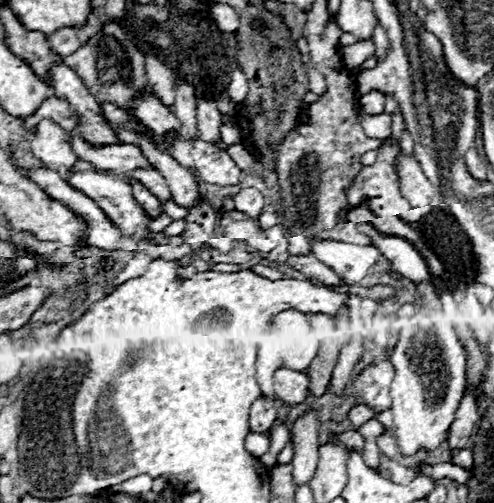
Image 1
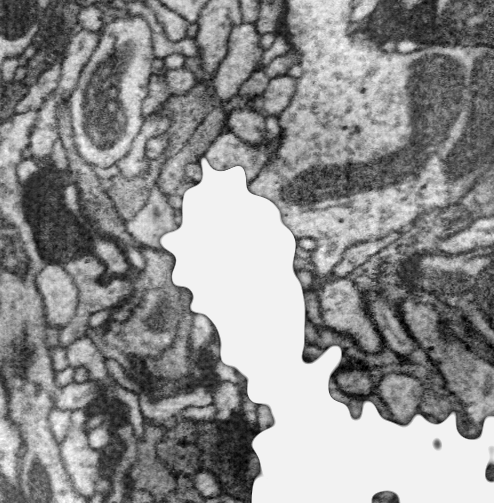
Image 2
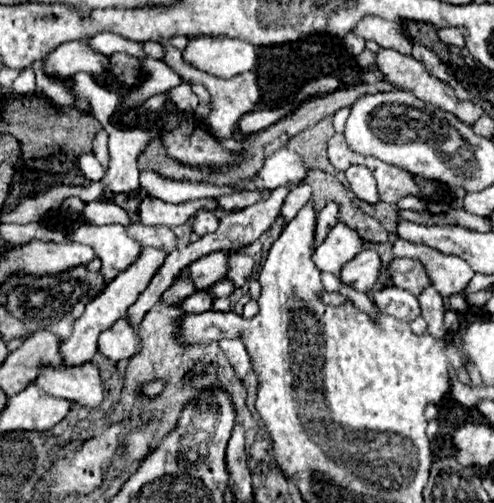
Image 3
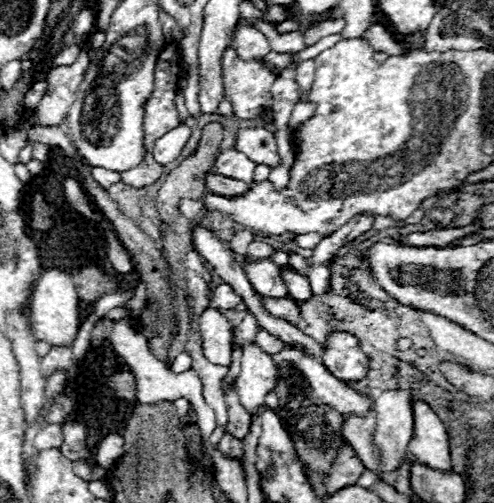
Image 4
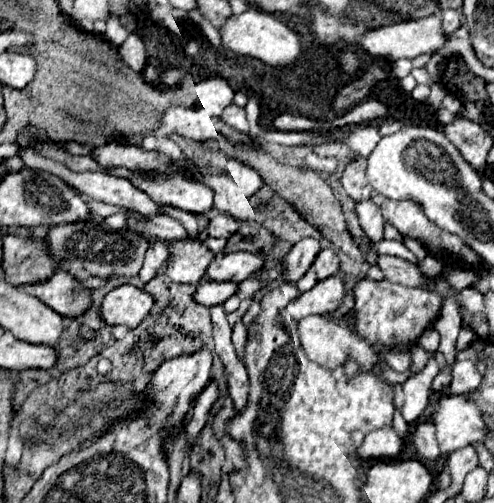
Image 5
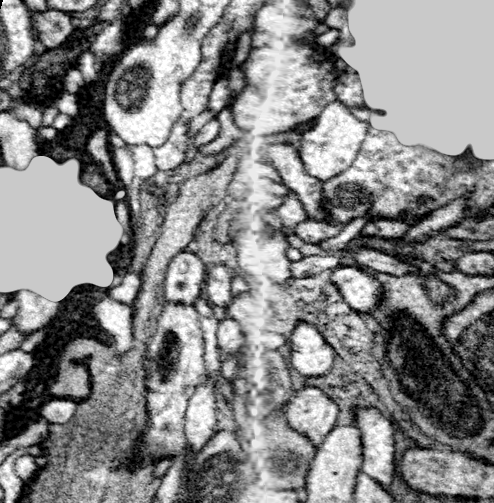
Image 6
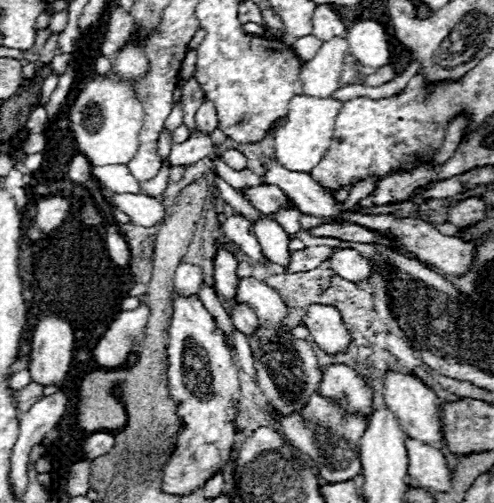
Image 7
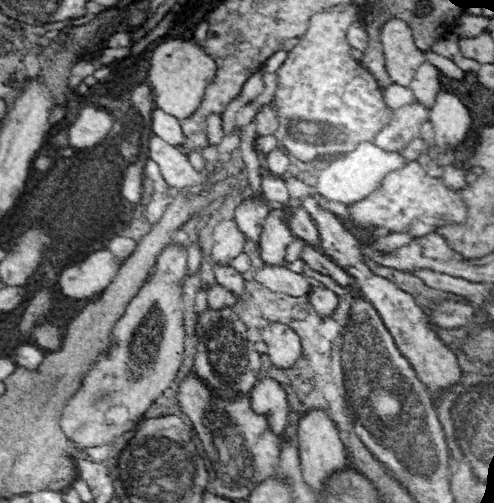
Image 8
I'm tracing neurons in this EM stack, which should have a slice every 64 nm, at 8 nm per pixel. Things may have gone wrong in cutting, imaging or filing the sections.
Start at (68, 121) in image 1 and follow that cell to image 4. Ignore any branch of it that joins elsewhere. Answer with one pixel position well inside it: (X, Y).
(330, 391)

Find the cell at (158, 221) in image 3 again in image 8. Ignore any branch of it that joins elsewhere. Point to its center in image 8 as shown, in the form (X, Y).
(147, 352)

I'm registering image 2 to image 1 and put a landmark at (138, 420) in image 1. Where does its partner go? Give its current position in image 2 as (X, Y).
(401, 106)

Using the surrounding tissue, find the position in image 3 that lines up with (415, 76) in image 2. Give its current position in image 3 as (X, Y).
(402, 439)

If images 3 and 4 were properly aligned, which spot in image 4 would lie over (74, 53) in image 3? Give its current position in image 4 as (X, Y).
(70, 447)

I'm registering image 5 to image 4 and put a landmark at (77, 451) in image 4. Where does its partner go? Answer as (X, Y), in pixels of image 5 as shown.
(140, 26)

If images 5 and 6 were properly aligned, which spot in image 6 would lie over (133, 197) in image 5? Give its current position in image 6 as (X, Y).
(204, 387)

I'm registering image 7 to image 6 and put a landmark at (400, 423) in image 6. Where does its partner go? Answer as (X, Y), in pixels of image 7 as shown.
(438, 388)

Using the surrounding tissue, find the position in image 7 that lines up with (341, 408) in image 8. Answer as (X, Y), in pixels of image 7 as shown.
(402, 348)

